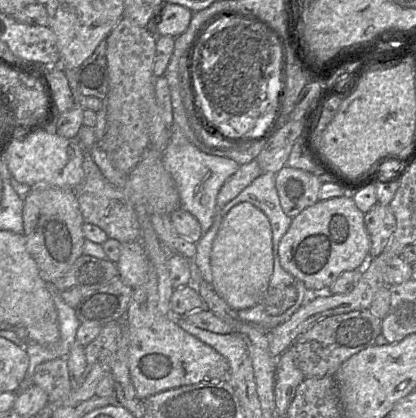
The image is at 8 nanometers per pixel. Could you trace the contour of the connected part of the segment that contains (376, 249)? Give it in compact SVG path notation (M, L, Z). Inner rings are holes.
M376 203L364 215L364 223L370 236L370 258L379 256L396 229L396 218L389 205Z

